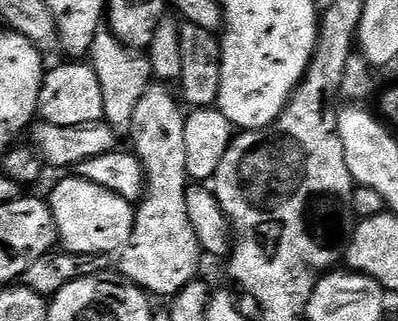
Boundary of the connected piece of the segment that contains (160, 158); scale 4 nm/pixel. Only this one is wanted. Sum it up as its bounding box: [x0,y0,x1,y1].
[118,81,202,297]

